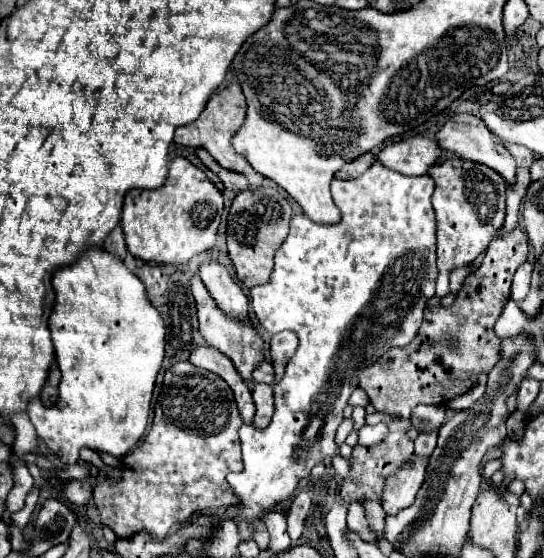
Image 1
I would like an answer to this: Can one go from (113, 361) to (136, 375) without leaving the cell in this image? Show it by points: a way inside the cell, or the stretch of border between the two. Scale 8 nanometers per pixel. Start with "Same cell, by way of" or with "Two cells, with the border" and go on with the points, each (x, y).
Same cell, by way of (125, 370)

